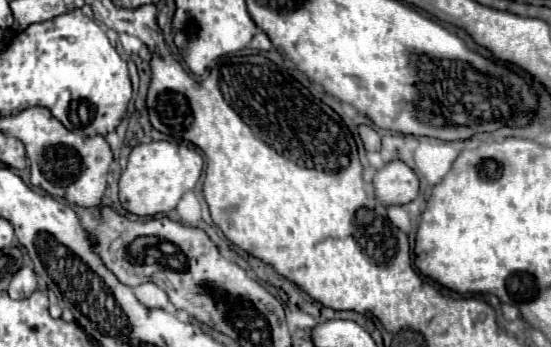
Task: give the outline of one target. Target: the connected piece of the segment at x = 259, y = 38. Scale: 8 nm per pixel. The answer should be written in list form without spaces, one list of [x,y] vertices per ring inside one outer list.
[[[258,31],[254,35],[254,39],[250,41],[250,47],[252,49],[260,49],[260,51],[268,51],[268,49],[272,49],[272,41],[268,39],[268,35],[264,31]]]

